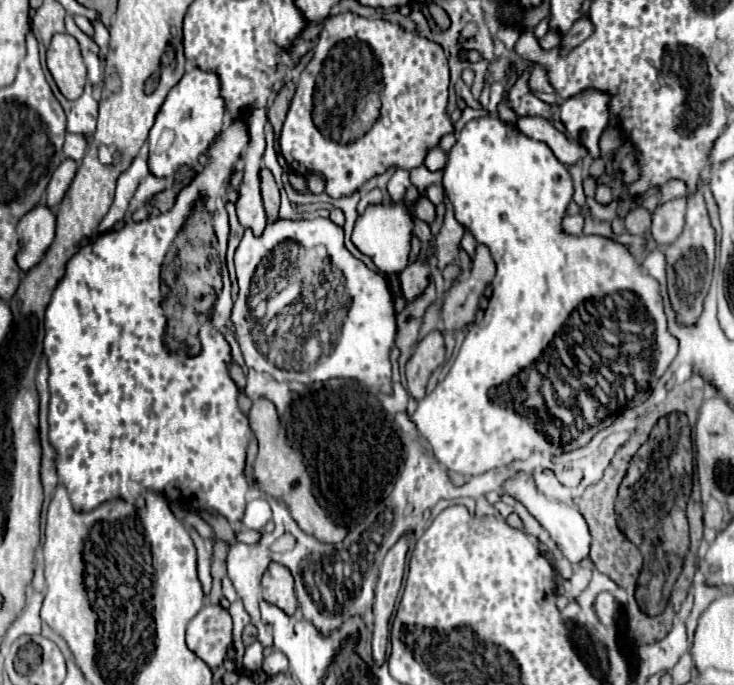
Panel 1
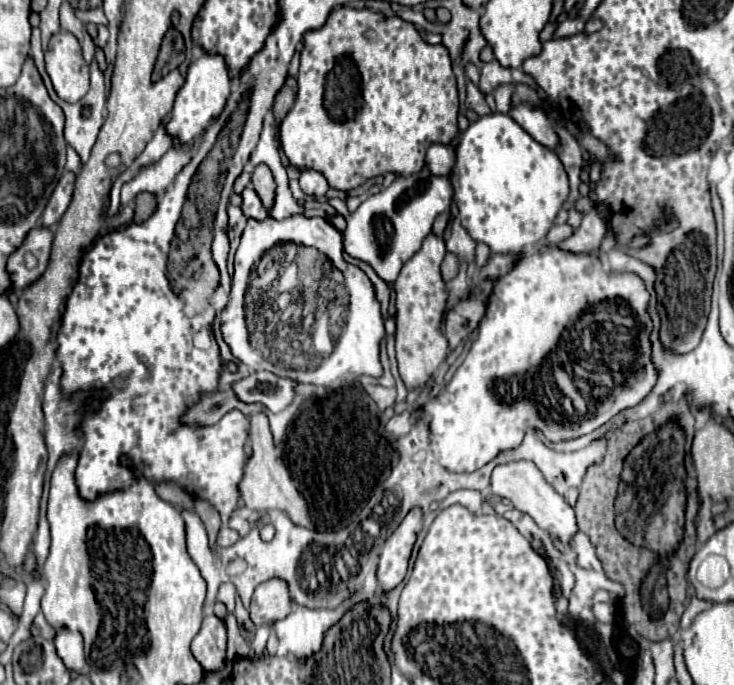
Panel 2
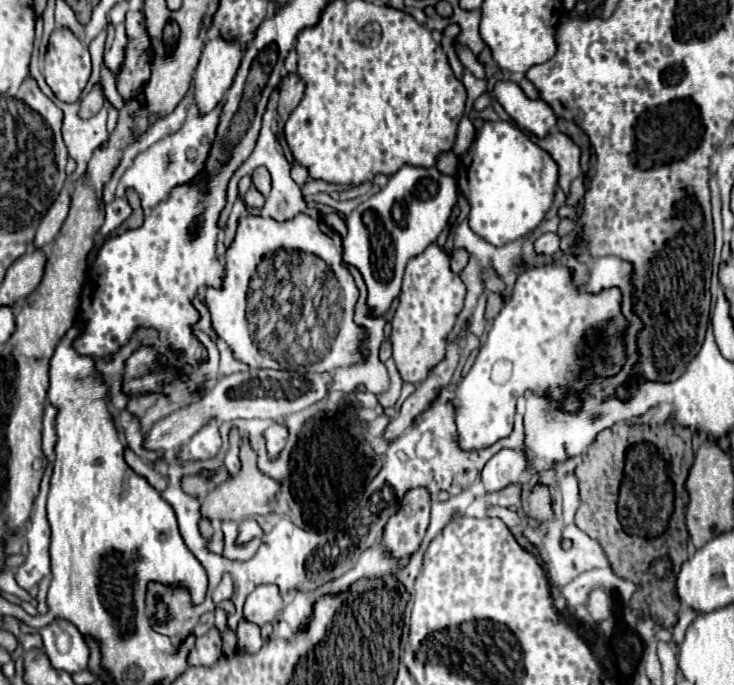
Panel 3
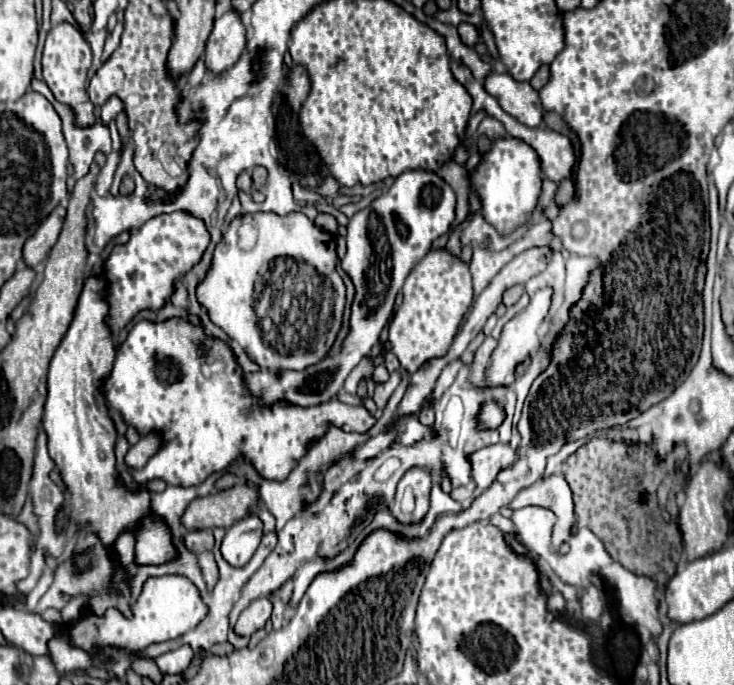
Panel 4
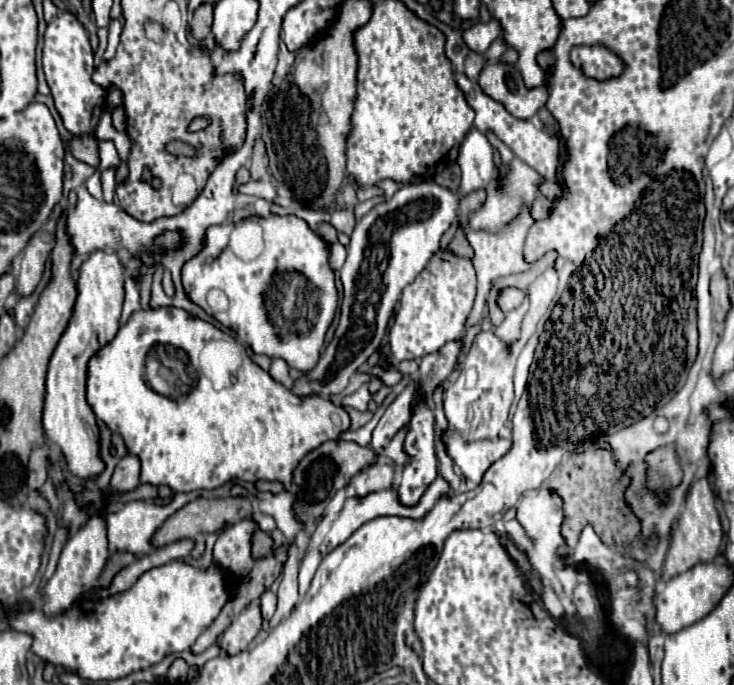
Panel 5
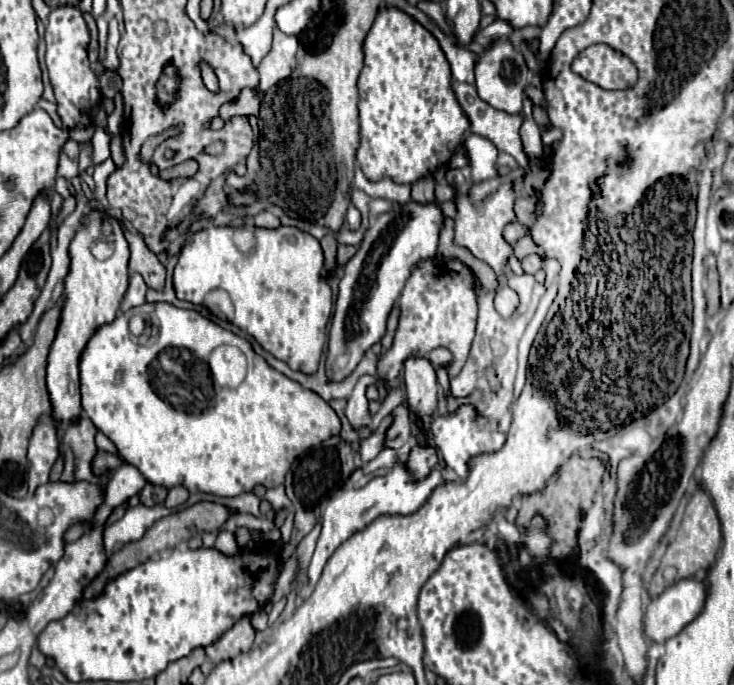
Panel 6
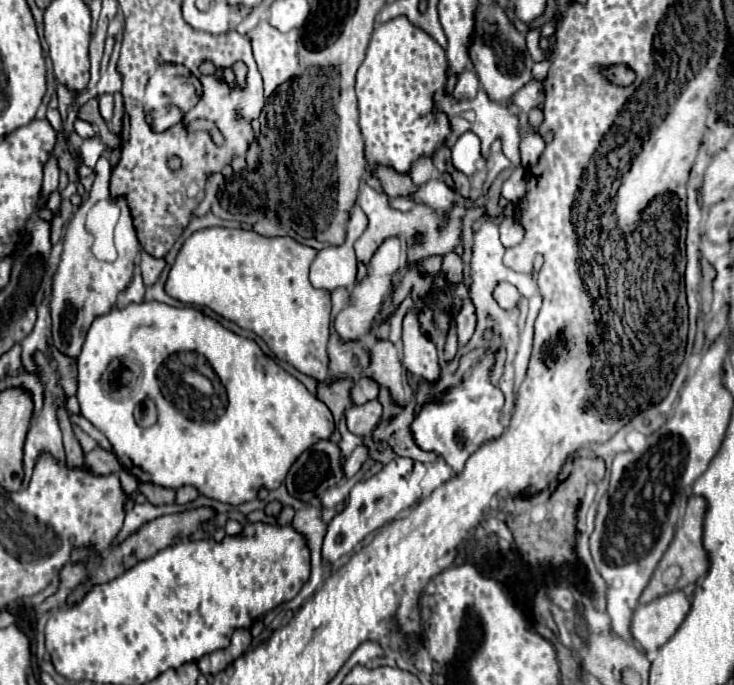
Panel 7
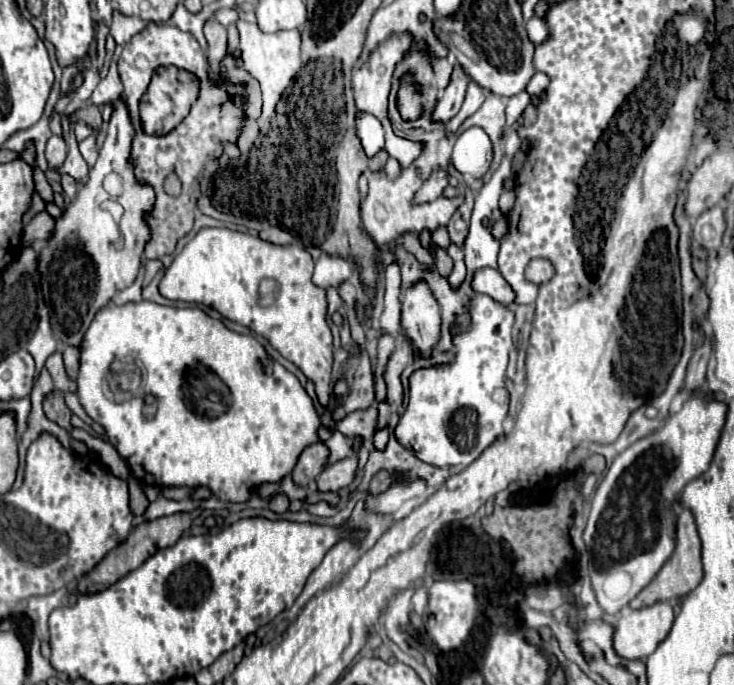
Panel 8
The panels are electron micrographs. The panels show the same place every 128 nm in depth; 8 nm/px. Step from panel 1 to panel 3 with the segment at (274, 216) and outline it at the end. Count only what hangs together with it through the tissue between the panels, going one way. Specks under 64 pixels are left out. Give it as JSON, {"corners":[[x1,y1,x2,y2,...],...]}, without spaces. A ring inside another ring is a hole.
{"corners":[[264,166,256,168,254,174,252,174,252,184,256,186,258,192,262,192,264,196,268,196,270,194,270,172]]}

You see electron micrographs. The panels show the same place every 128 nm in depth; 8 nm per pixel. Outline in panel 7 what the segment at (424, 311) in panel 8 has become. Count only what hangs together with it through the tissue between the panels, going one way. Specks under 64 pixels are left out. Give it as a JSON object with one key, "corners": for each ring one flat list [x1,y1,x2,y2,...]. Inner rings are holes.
{"corners":[[424,300,414,302,412,310,404,318,402,366,416,380,426,380,426,382,434,384,440,378,440,366,438,366,438,356,436,356,434,342,420,332,418,312,422,310,422,306,424,306]]}

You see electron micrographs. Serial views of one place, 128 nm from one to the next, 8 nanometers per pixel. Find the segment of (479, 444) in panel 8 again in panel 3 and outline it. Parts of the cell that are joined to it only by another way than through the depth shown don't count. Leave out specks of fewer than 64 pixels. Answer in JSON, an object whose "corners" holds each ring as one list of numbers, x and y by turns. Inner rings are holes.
{"corners":[[500,450,482,470,482,482,486,492,500,492,510,484,520,484,520,476,526,472,528,460,522,452]]}

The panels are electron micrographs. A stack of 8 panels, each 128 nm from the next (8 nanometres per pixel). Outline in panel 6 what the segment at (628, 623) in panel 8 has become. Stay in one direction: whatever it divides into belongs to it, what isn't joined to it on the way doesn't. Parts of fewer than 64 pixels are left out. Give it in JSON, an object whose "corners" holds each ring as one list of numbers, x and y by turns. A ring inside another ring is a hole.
{"corners":[[682,578,682,580,674,582,672,586,668,586,646,608,646,616,644,616,644,632,646,632,646,636,652,642,666,642,674,634,678,634,686,624,690,624,702,612,706,594,708,594,708,586,704,582,700,582,700,580,696,580,696,578]]}

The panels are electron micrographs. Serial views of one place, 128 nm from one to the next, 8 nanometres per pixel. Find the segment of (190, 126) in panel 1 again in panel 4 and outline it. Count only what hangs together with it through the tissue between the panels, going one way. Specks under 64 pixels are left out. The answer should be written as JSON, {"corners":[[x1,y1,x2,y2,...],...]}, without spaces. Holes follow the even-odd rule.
{"corners":[[226,12,214,20,214,30,208,38,204,64,212,74,224,74,234,66,246,48,246,28,238,12]]}

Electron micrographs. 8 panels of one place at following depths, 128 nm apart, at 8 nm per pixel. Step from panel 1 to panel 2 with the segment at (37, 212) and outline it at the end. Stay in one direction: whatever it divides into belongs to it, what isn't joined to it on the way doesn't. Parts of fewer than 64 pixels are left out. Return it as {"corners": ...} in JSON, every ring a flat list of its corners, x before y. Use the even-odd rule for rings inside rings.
{"corners":[[38,226,26,234,22,246,8,260,10,280,16,290,22,290,40,278,50,258,50,246,52,230,46,230,46,226]]}

